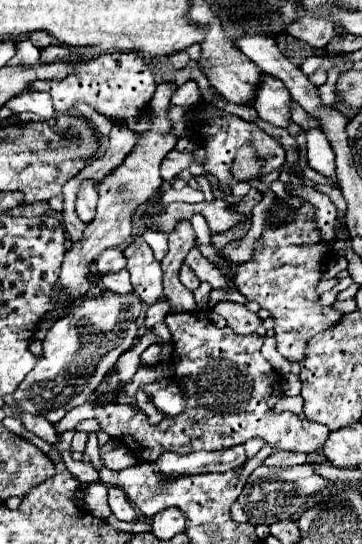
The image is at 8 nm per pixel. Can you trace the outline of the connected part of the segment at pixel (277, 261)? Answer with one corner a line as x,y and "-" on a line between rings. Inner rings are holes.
305,202
297,210
297,220
293,220
293,224
285,224
285,228
265,228
261,240
257,240
253,258
237,266
237,290
247,300
257,302
261,308
271,312
271,318
275,320
277,352
289,362
301,362
305,358
305,346
309,340
315,334
337,326
345,316
333,304
319,304
317,284
325,274
327,260
329,248
319,234
315,206

